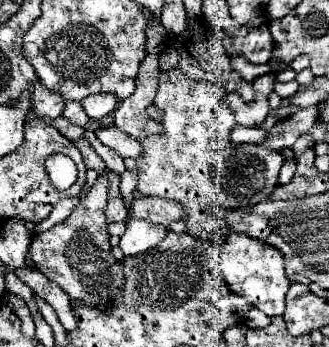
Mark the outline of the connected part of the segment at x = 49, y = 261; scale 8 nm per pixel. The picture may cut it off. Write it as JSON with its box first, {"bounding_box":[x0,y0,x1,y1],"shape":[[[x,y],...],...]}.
{"bounding_box":[31,175,125,309],"shape":[[[99,175],[85,199],[73,209],[73,213],[51,227],[45,233],[39,233],[31,241],[33,265],[53,283],[57,283],[73,299],[91,299],[89,303],[101,309],[109,309],[111,301],[121,293],[125,275],[121,263],[111,255],[105,207],[107,207],[109,179]]]}

